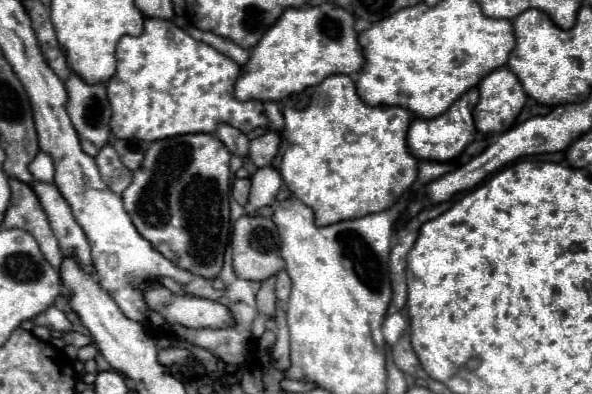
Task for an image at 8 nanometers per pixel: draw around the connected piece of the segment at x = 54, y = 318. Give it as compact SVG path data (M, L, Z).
M50 306L42 314L38 314L34 318L34 326L46 326L50 330L70 330L70 322L68 322L66 314L54 306Z

